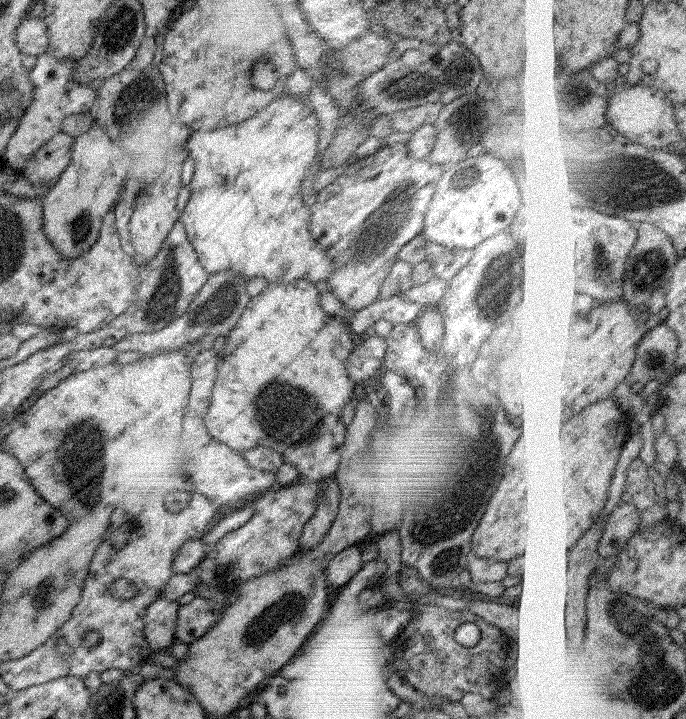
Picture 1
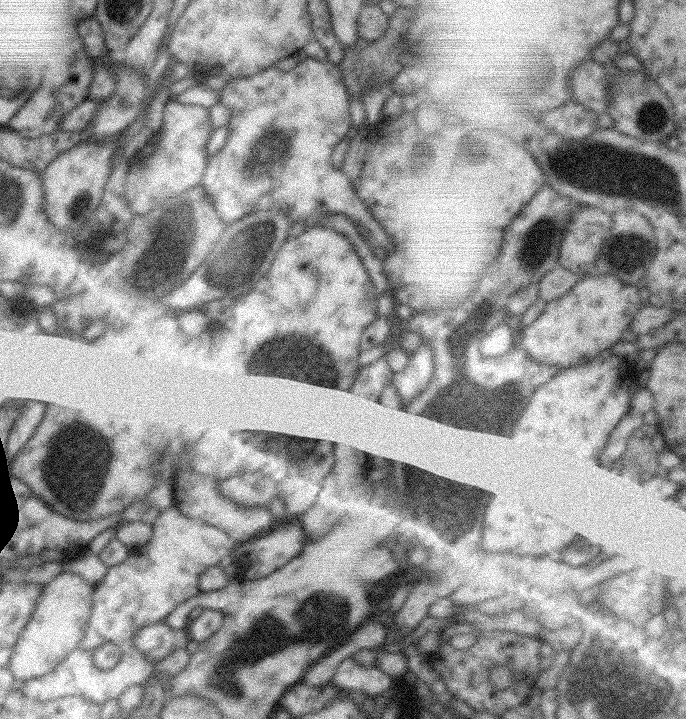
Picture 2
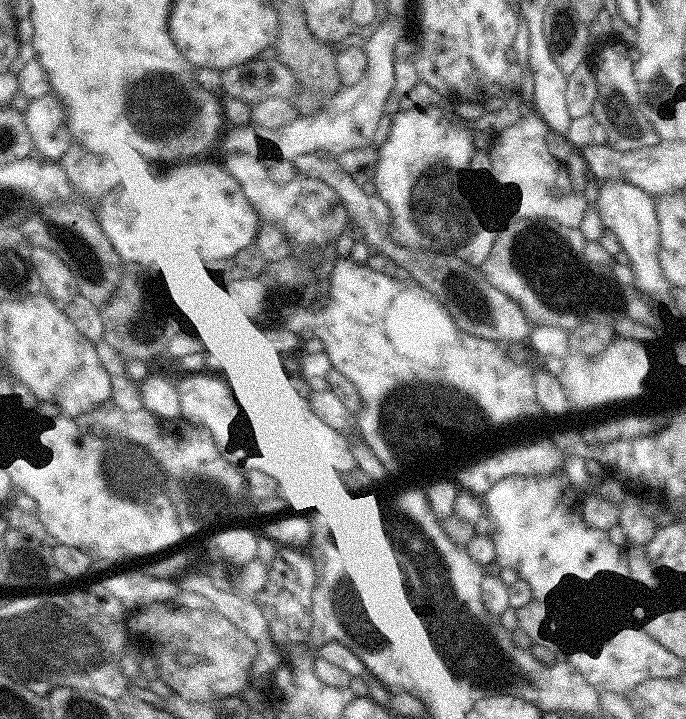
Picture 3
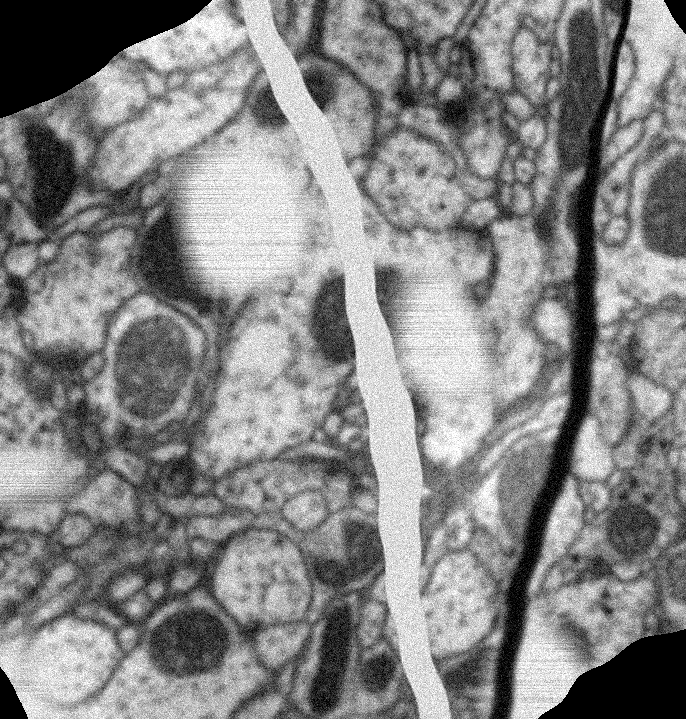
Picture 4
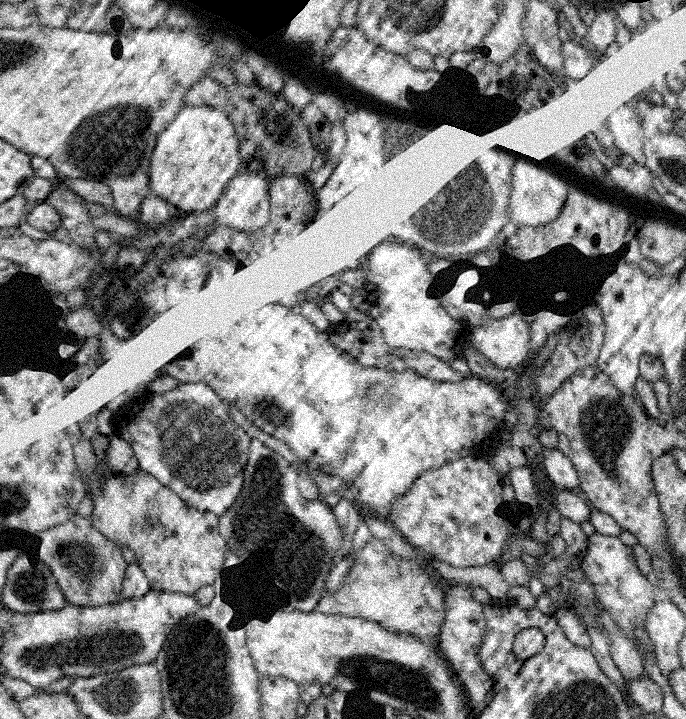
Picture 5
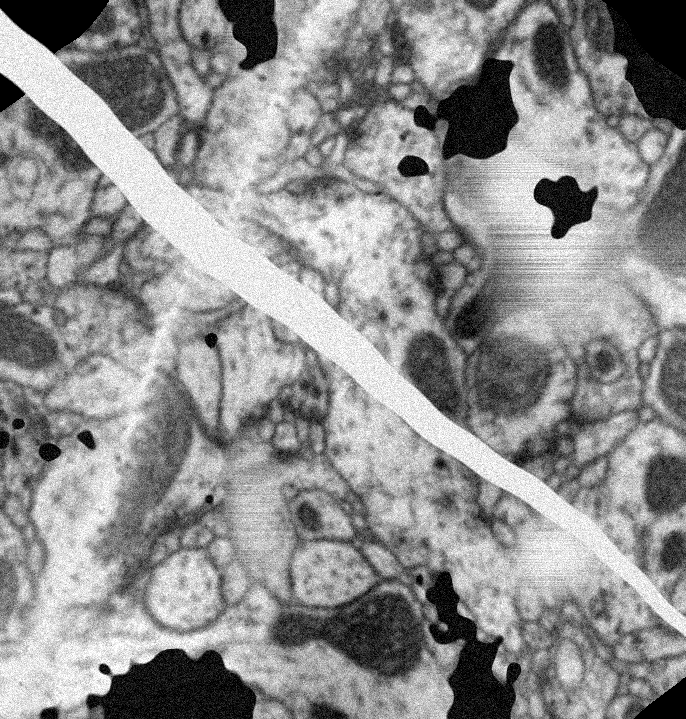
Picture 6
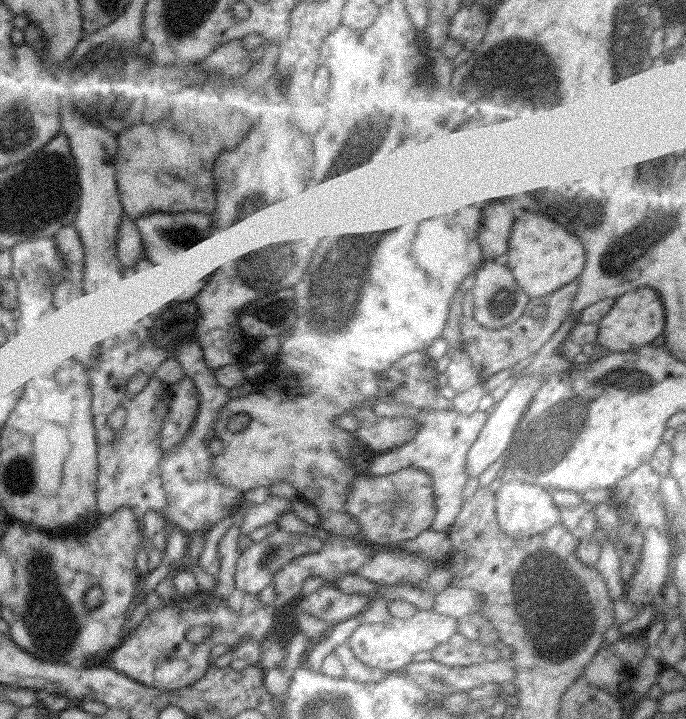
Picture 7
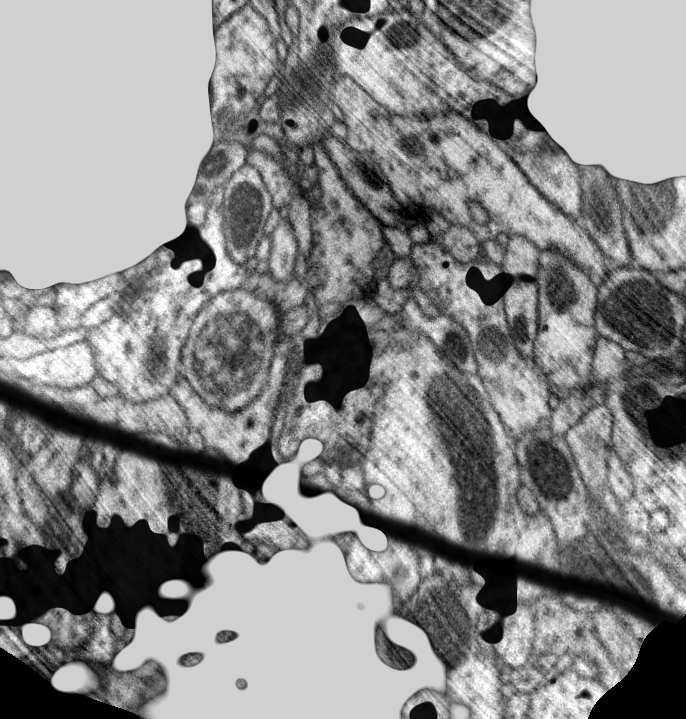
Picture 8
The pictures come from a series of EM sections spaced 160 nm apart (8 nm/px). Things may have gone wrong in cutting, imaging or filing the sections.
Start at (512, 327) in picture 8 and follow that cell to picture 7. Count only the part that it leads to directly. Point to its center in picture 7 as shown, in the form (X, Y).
(171, 245)

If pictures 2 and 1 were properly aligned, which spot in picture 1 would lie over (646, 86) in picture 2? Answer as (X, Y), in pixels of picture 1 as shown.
(665, 107)

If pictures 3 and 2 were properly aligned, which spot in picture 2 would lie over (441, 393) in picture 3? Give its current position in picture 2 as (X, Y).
(291, 333)

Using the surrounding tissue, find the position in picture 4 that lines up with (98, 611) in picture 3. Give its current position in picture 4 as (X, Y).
(674, 429)

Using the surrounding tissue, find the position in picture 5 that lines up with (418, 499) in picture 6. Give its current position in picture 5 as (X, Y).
(174, 291)

